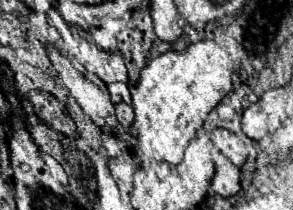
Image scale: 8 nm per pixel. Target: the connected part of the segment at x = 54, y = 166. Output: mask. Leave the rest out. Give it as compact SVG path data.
M42 153L42 158L44 158L50 174L54 176L56 180L60 180L62 184L68 184L68 175L62 165L50 155L46 156L46 154Z

